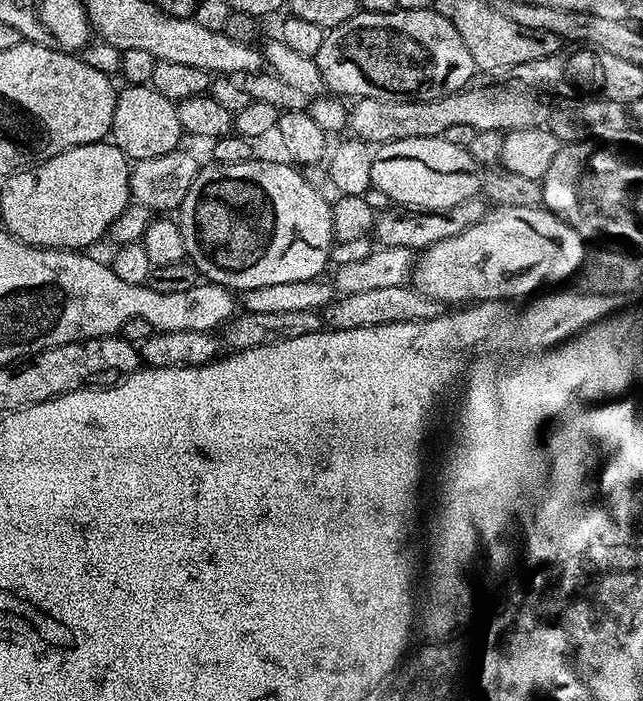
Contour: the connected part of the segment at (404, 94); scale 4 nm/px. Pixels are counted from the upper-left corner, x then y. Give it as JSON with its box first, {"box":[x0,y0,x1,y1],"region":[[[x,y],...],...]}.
{"box":[314,7,478,102],"region":[[[435,7],[423,8],[422,10],[398,10],[397,12],[357,11],[356,15],[351,16],[346,22],[325,31],[322,38],[322,47],[318,50],[314,59],[324,79],[325,89],[340,98],[365,96],[366,98],[382,98],[383,100],[397,100],[398,102],[442,98],[446,94],[454,94],[458,90],[468,87],[478,72],[474,58],[470,58],[470,50],[466,50],[466,42],[462,42],[458,30],[454,30],[454,26],[450,26],[450,22],[446,22],[446,18],[442,18],[442,14],[438,14]]]}

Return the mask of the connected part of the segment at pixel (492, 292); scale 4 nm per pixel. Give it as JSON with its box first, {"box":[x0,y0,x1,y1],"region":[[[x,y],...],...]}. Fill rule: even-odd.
{"box":[410,204,585,306],"region":[[[501,204],[489,207],[484,216],[478,218],[478,222],[466,226],[466,230],[462,230],[460,234],[454,234],[454,238],[442,238],[442,242],[434,242],[429,248],[423,249],[415,257],[410,284],[422,294],[426,294],[426,298],[439,300],[445,306],[468,306],[481,300],[516,302],[549,286],[563,285],[560,283],[571,276],[573,279],[584,264],[585,255],[584,237],[547,208]]]}

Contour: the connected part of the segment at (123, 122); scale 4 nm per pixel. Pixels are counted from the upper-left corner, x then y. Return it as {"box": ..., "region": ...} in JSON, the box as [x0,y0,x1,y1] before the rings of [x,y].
{"box":[110,84,184,161],"region":[[[128,84],[117,91],[110,140],[118,146],[118,150],[122,150],[122,154],[128,157],[129,161],[154,159],[170,154],[181,147],[180,139],[184,135],[178,122],[175,103],[162,98],[158,90],[148,84]]]}

